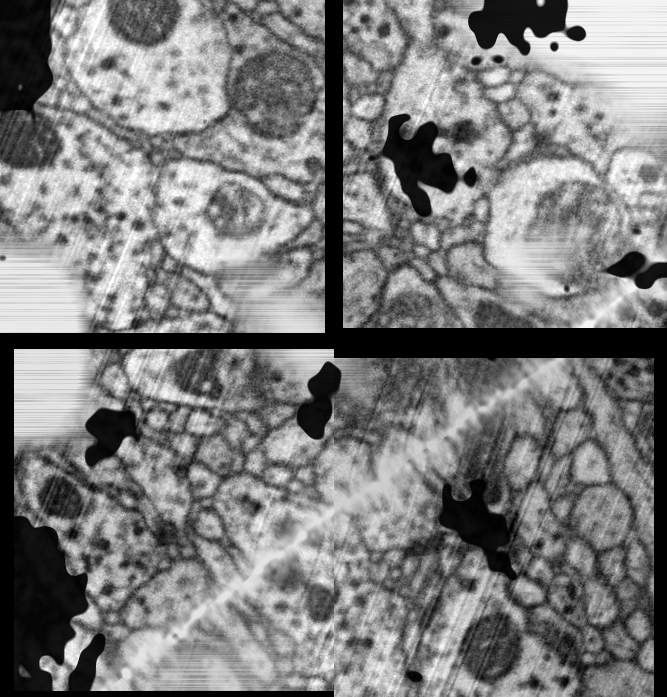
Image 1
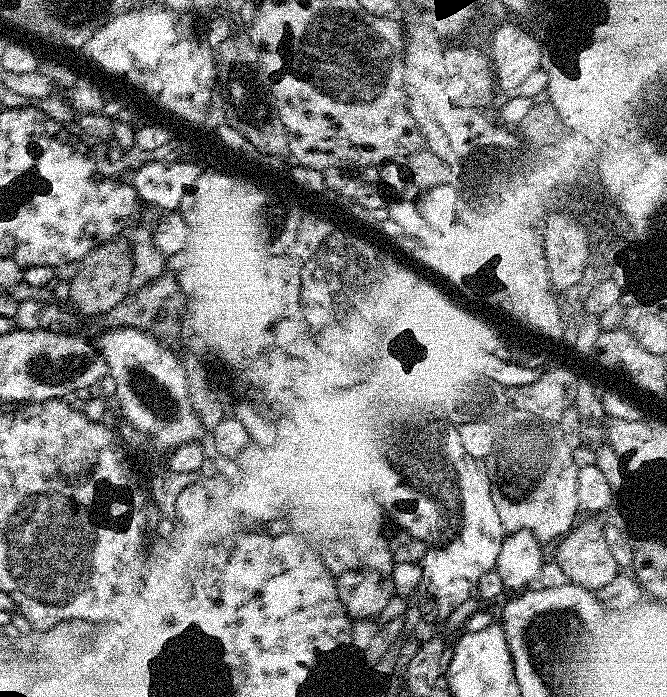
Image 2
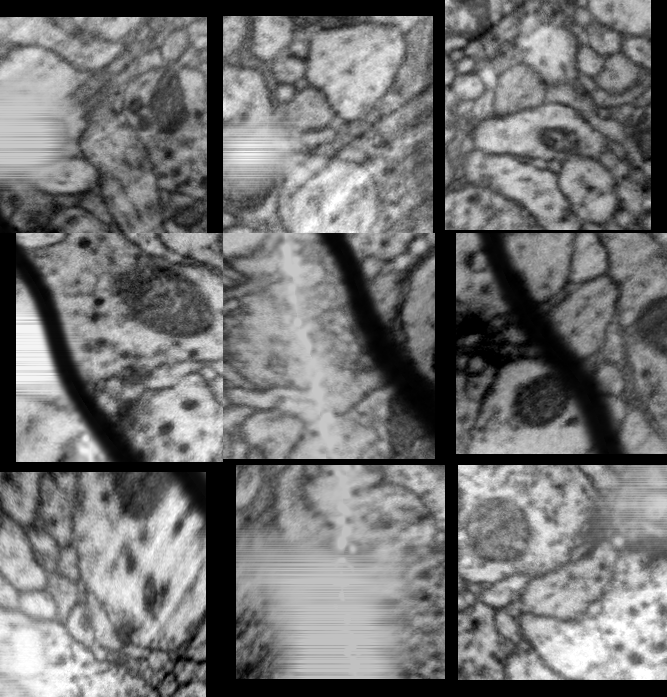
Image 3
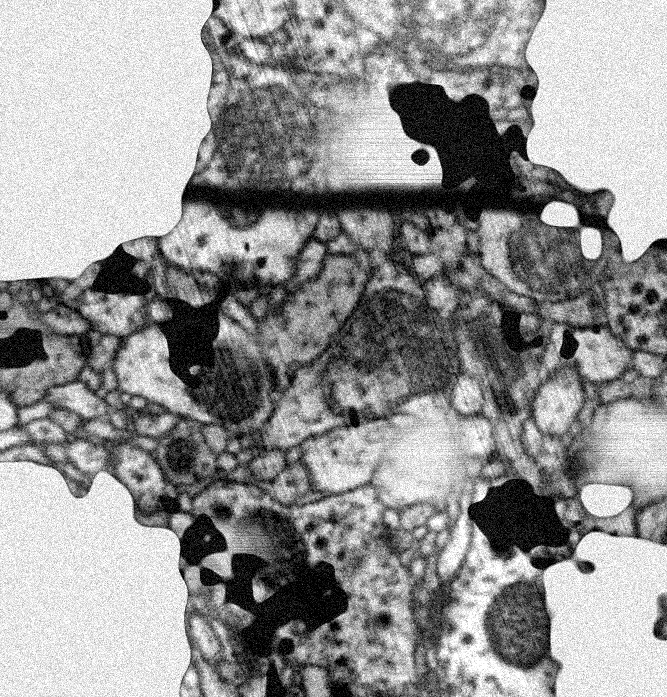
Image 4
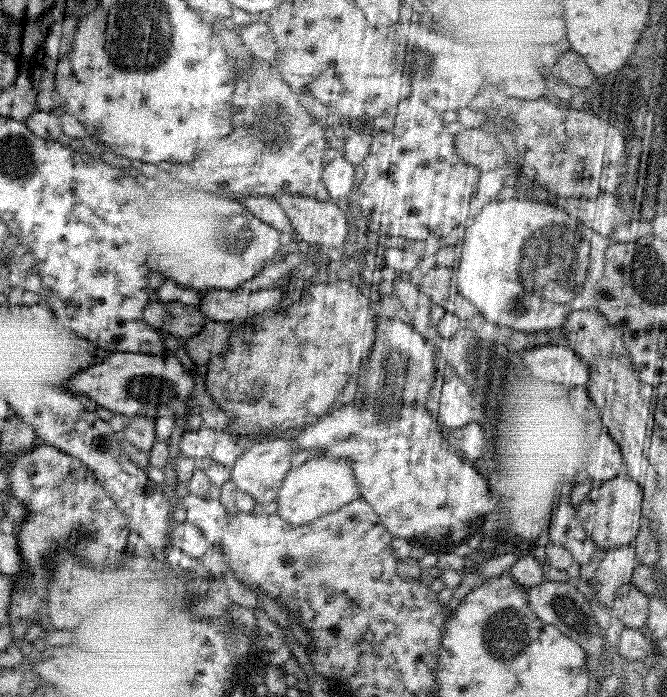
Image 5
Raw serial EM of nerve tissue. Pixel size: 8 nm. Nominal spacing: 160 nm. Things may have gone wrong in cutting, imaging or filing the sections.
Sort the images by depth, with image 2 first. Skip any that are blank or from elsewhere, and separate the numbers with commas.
2, 3, 5, 1, 4

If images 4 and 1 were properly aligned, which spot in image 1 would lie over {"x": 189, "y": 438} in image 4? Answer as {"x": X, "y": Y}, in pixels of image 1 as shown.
{"x": 212, "y": 431}

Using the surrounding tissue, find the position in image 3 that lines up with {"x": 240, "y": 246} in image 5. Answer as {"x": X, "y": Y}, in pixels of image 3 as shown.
{"x": 47, "y": 440}

